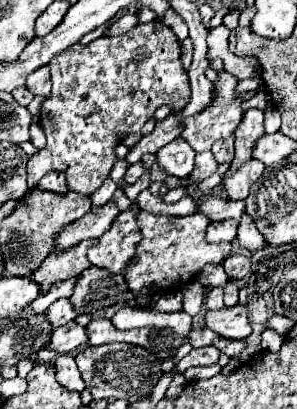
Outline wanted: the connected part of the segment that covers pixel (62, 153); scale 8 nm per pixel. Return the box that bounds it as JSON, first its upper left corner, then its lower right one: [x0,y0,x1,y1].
[28,20,188,194]

